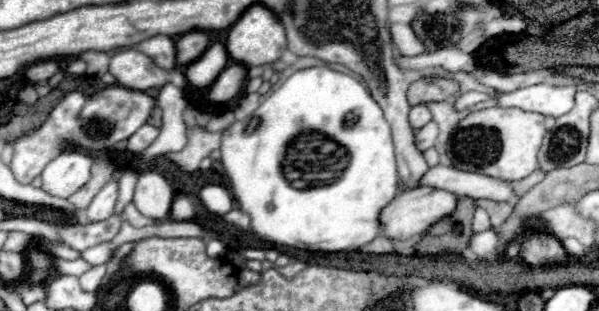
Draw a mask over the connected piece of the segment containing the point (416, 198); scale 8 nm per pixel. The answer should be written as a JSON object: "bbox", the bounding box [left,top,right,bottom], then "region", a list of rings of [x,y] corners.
{"bbox":[379,188,459,240],"region":[[[413,188],[399,192],[393,202],[389,202],[381,214],[379,214],[379,224],[381,224],[381,234],[389,240],[407,240],[417,234],[425,234],[439,216],[447,216],[447,212],[455,210],[459,196],[445,192],[445,190],[435,190],[435,188]]]}

